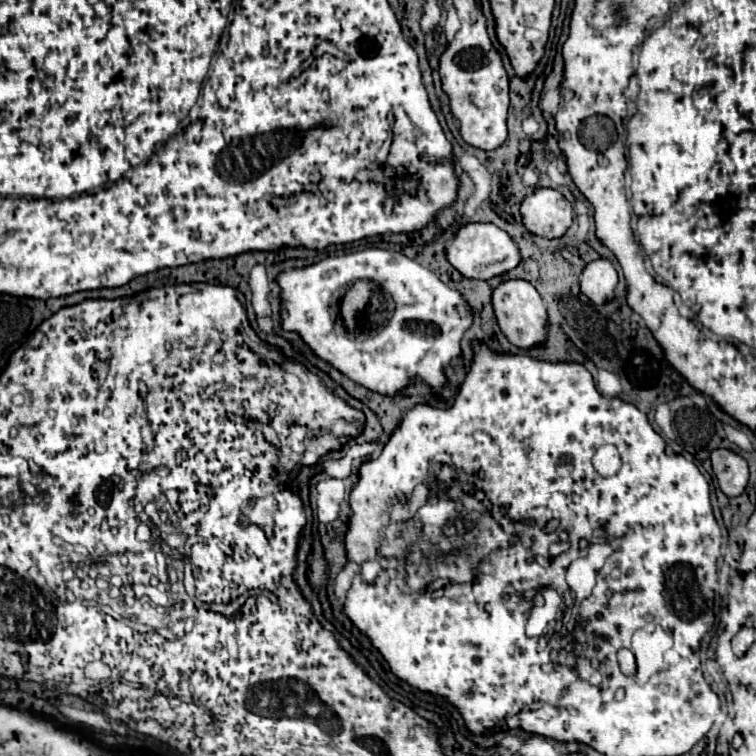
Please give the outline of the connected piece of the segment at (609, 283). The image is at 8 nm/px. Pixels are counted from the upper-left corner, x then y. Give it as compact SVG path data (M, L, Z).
M598 258L582 270L580 276L580 290L586 294L594 304L610 302L614 296L614 286L618 282L618 274L610 260Z

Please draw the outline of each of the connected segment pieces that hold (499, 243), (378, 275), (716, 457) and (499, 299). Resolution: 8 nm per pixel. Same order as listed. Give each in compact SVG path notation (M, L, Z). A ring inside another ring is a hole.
M474 222L474 224L464 224L458 228L454 238L446 246L446 258L464 278L488 280L518 266L520 252L518 252L518 246L512 242L512 238L498 226Z
M368 248L368 250L344 254L344 256L330 256L304 268L284 270L276 276L276 282L280 286L280 308L288 312L288 318L280 320L282 328L288 332L296 332L308 344L314 356L332 364L338 372L342 372L356 384L362 384L364 388L386 394L386 396L392 396L398 390L402 390L412 376L422 378L434 390L442 390L446 384L442 368L444 364L448 364L460 354L460 338L472 324L472 312L458 290L448 288L438 276L434 276L428 268L420 266L416 260L410 260L404 254L392 252L392 250ZM358 278L380 282L380 288L386 290L394 300L394 314L392 314L392 320L388 320L388 324L380 332L376 332L376 336L348 338L334 330L332 314L330 314L330 296L340 286L350 284Z
M714 450L710 454L712 472L726 496L740 496L748 484L748 464L732 450Z
M504 280L492 290L492 308L504 336L518 348L532 348L546 340L546 304L536 288L526 280Z

